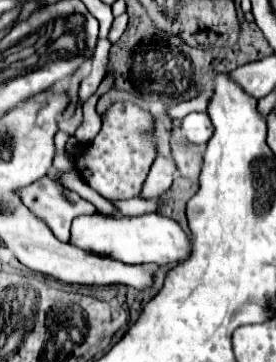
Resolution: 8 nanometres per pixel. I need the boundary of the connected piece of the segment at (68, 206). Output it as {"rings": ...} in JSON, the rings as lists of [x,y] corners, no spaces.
{"rings":[[[49,175],[19,189],[19,199],[31,213],[47,223],[59,241],[65,243],[69,241],[71,221],[77,215],[95,213],[95,207],[89,201],[81,199],[75,191],[69,191]]]}

